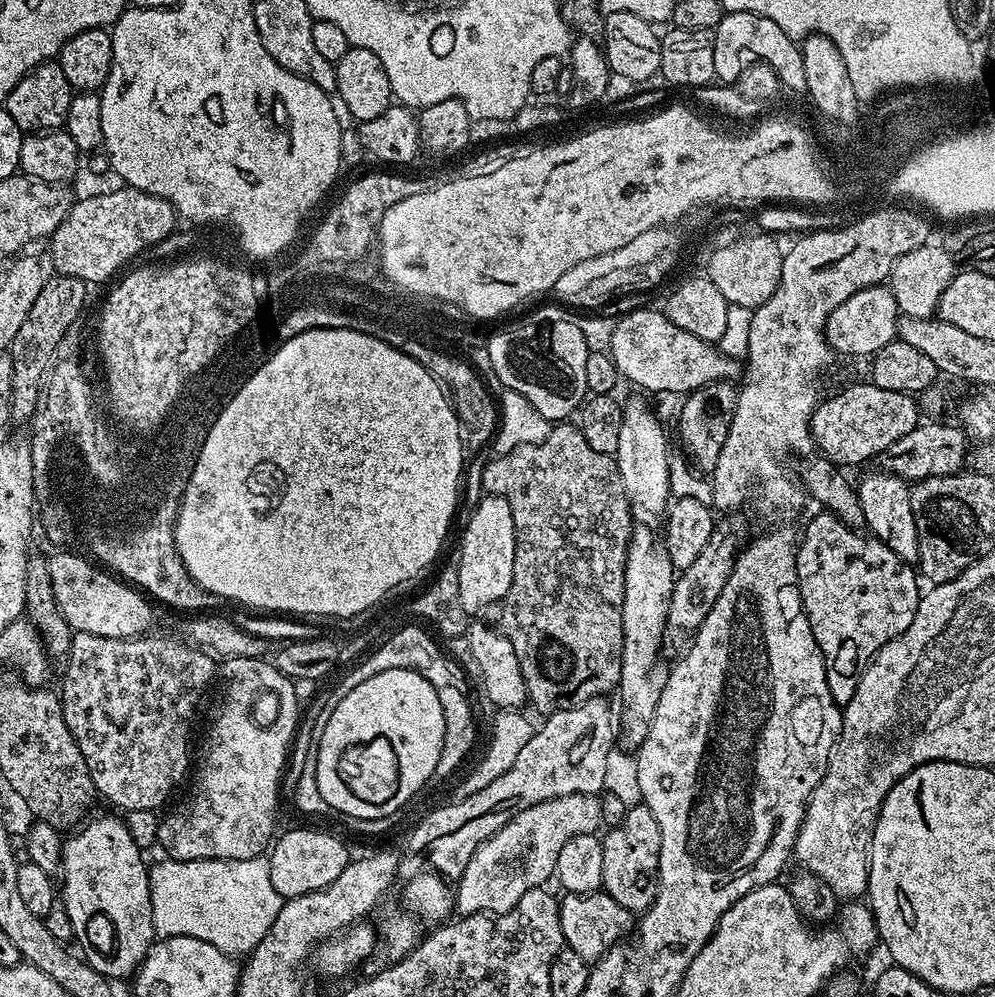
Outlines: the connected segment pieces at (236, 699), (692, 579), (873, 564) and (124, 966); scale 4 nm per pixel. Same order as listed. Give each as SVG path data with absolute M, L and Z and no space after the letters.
M254 656L227 657L222 680L223 676L228 689L220 713L208 728L204 749L198 752L192 797L181 812L166 817L160 828L161 842L169 844L182 860L254 858L269 847L277 831L276 795L282 792L282 777L298 725L293 679L281 674L275 663Z
M740 514L725 516L728 516L725 520L719 519L713 525L710 539L693 565L684 568L677 575L675 588L671 594L670 612L667 614L667 633L671 637L672 635L680 636L684 632L694 634L700 628L701 622L705 620L706 614L713 608L718 595L726 586L734 570L736 557L740 555L749 539L750 533Z
M821 511L820 514L821 516L816 516L809 522L808 529L804 532L804 541L799 541L796 549L796 573L810 630L814 630L814 638L824 655L826 682L830 686L832 700L843 706L850 702L850 698L854 698L860 675L868 669L868 663L878 654L878 650L898 638L898 634L902 634L906 626L914 622L922 587L920 588L917 569L909 561L898 558L898 554L894 554L890 546L871 534L844 524L829 511Z
M119 815L94 816L85 819L69 835L73 836L63 841L58 876L64 879L64 885L59 885L58 900L69 916L72 935L75 943L80 943L79 951L83 959L87 960L91 968L116 981L123 976L131 977L147 958L154 943L156 927L150 906L150 868L147 863L144 865L144 856L135 838L131 830L119 820Z

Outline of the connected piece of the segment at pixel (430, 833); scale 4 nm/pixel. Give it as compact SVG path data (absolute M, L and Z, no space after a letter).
M597 698L551 713L545 719L548 721L533 731L530 742L522 746L518 758L514 758L514 766L510 766L502 778L494 778L490 786L482 786L482 790L469 796L460 796L453 804L444 804L421 818L408 840L406 864L412 870L427 866L445 878L459 878L474 850L489 840L517 810L570 794L603 793L612 740L614 744L614 712L608 709L608 702Z

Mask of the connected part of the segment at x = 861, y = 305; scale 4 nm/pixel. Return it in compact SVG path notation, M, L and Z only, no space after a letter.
M875 284L872 288L858 290L858 294L846 298L846 302L842 302L842 306L838 306L838 310L830 314L824 327L824 339L833 353L840 355L841 352L844 356L871 358L878 350L882 350L882 346L897 339L896 327L901 315L891 287Z

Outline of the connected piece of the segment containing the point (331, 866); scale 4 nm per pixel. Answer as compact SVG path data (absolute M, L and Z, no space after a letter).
M292 828L289 832L282 832L279 833L280 841L278 836L266 856L270 882L274 882L274 890L278 890L280 896L289 898L322 890L349 864L347 846L328 832L319 832L316 828Z

